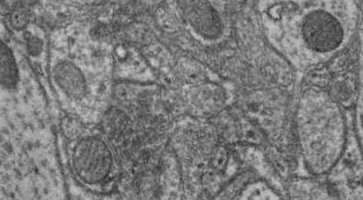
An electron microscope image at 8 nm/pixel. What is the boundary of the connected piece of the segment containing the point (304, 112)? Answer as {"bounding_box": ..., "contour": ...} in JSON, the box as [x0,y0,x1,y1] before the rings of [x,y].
{"bounding_box":[294,89,345,177],"contour":[[[304,89],[294,116],[294,134],[310,171],[316,177],[326,177],[342,155],[345,145],[342,108],[330,95],[328,89]]]}

